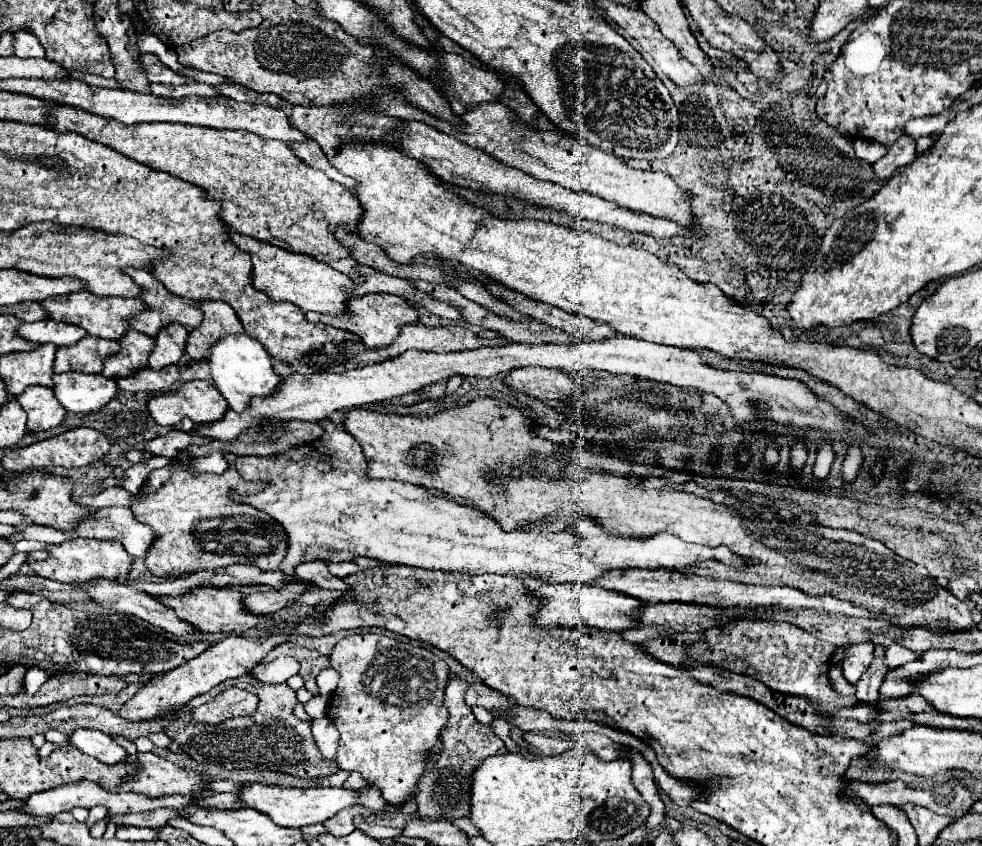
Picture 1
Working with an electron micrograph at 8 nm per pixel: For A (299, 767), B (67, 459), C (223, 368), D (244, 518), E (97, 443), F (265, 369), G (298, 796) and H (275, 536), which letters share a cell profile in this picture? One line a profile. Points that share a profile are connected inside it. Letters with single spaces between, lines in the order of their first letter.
A
B E
C F
D H
G

